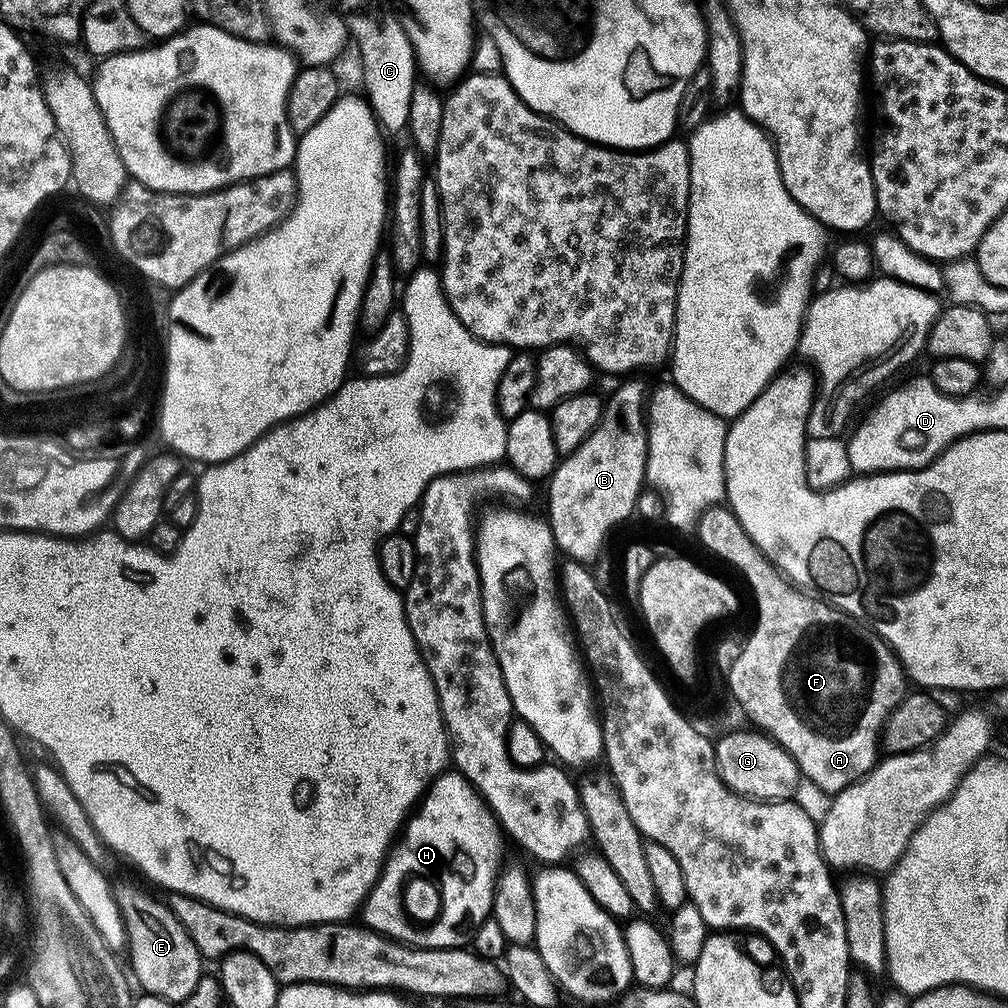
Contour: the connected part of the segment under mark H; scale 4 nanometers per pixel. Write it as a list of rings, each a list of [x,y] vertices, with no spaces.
[[[455,770],[445,771],[443,776],[437,776],[433,780],[432,787],[428,789],[424,799],[420,801],[414,815],[404,825],[392,851],[389,852],[388,860],[384,864],[384,873],[381,874],[380,880],[374,886],[374,890],[368,895],[368,899],[364,901],[362,917],[364,916],[365,921],[363,920],[363,923],[373,932],[379,933],[389,940],[399,941],[404,945],[418,948],[460,948],[465,943],[463,940],[467,936],[469,939],[476,929],[483,926],[493,915],[496,884],[502,873],[500,859],[504,856],[504,844],[506,845],[506,840],[502,835],[500,825],[496,823],[496,818],[493,816],[492,811],[488,809],[487,804],[484,803],[479,792],[473,788],[471,782]]]

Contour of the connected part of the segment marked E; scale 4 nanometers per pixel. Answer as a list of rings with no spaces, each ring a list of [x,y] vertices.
[[[117,887],[115,896],[128,931],[127,951],[132,952],[130,972],[134,980],[136,975],[135,983],[140,983],[147,995],[157,996],[173,1006],[183,1006],[186,998],[198,990],[198,982],[202,982],[206,975],[206,960],[198,946],[167,903],[159,904],[140,888]]]

